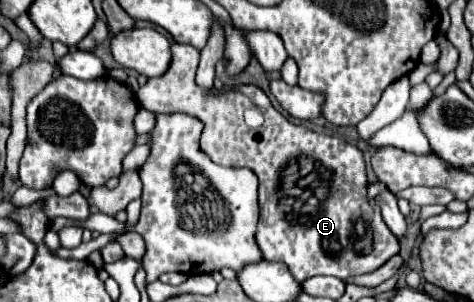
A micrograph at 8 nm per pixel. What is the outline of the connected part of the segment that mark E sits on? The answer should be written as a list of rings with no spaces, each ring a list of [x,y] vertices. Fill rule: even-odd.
[[[174,43],[174,45],[172,45],[172,65],[170,65],[170,69],[168,69],[162,77],[148,79],[148,83],[136,91],[138,103],[140,103],[142,107],[154,111],[154,113],[178,113],[178,111],[182,111],[182,113],[190,113],[190,115],[198,117],[198,119],[204,123],[204,133],[202,133],[202,141],[200,141],[202,151],[204,151],[214,163],[224,165],[224,167],[248,167],[248,169],[252,169],[252,171],[258,175],[258,181],[260,181],[260,187],[258,187],[258,193],[260,193],[260,195],[258,195],[260,221],[258,221],[256,241],[258,241],[258,245],[260,245],[260,249],[262,249],[262,253],[264,253],[266,259],[286,263],[286,265],[290,267],[292,275],[302,283],[302,281],[306,281],[308,277],[314,277],[314,275],[332,275],[332,277],[338,277],[338,279],[348,279],[348,277],[354,277],[354,275],[364,275],[364,273],[376,271],[376,269],[382,267],[390,257],[394,257],[394,255],[400,251],[400,241],[392,235],[390,227],[386,227],[386,223],[382,221],[382,217],[380,217],[378,209],[374,207],[374,203],[366,199],[366,171],[364,171],[364,159],[362,159],[362,153],[360,153],[358,147],[354,147],[354,145],[350,145],[350,143],[346,143],[346,141],[342,141],[342,139],[338,139],[338,137],[330,137],[330,135],[324,135],[324,133],[316,133],[316,131],[312,131],[312,129],[306,129],[306,127],[300,127],[300,125],[290,123],[280,111],[274,109],[274,105],[270,103],[268,95],[266,95],[260,87],[256,87],[256,85],[238,85],[238,87],[226,89],[226,91],[214,91],[214,89],[212,89],[212,91],[202,91],[202,87],[198,87],[198,83],[196,83],[198,61],[200,61],[200,51],[198,51],[198,49],[194,49],[192,45]],[[248,109],[256,109],[256,111],[262,113],[264,121],[262,121],[260,127],[250,127],[250,125],[246,123],[246,117],[244,117],[244,115],[246,115]],[[362,211],[370,211],[370,213],[366,215],[366,223],[368,223],[368,227],[370,227],[370,231],[372,231],[372,249],[370,249],[368,253],[358,251],[358,249],[356,249],[356,241],[354,241],[356,221],[362,221],[362,217],[364,217]],[[296,225],[300,225],[302,231],[296,231]]]

